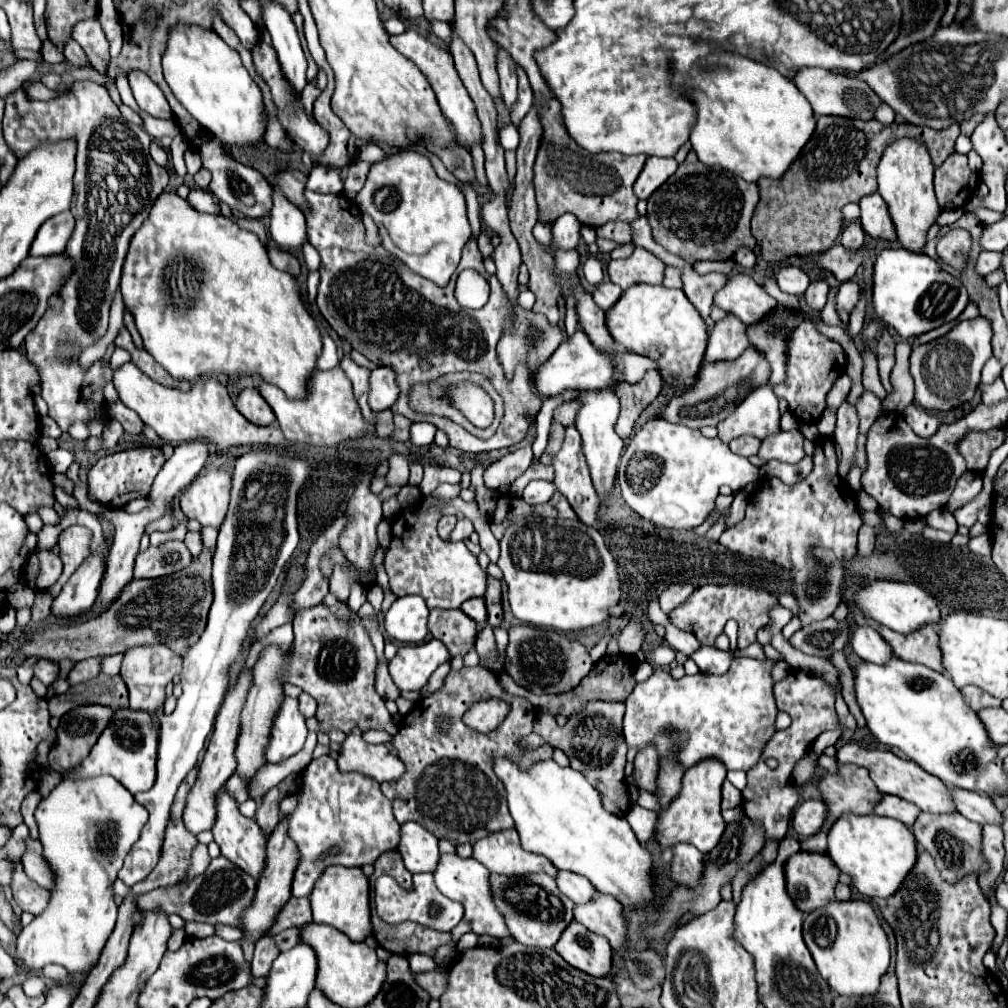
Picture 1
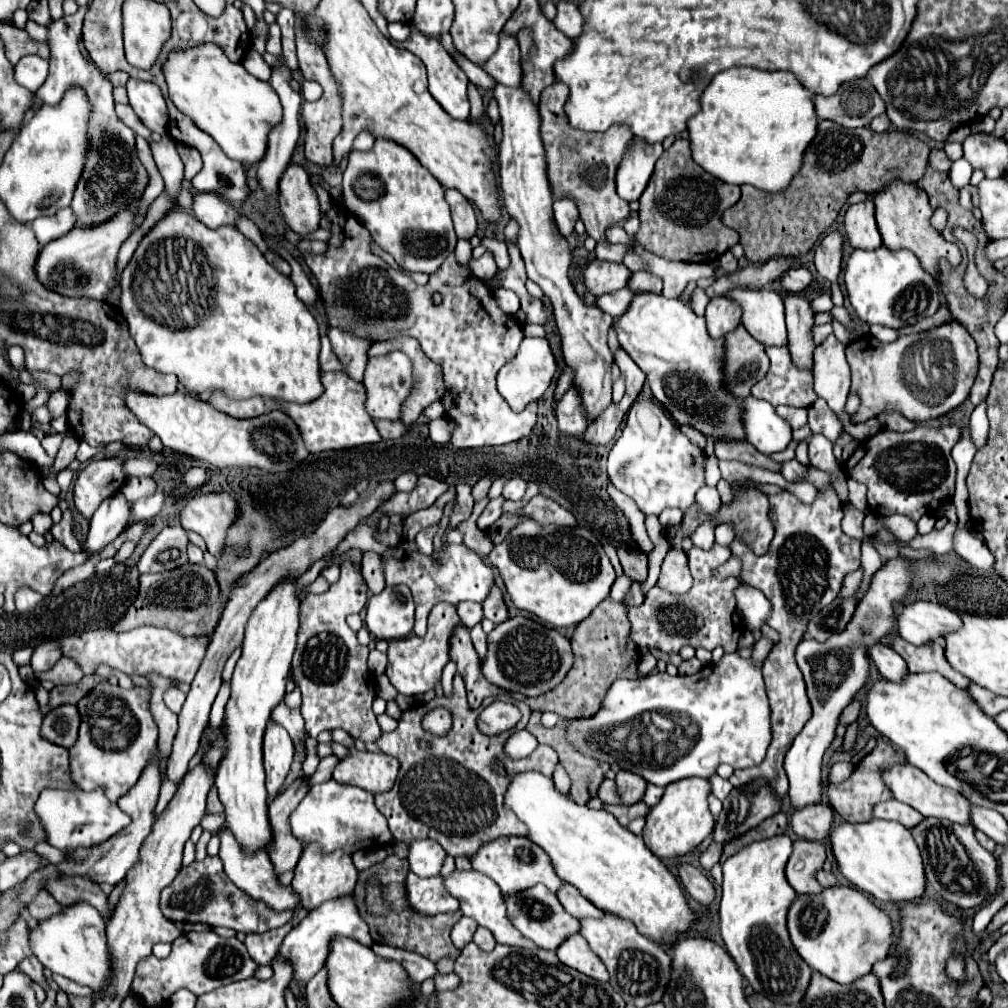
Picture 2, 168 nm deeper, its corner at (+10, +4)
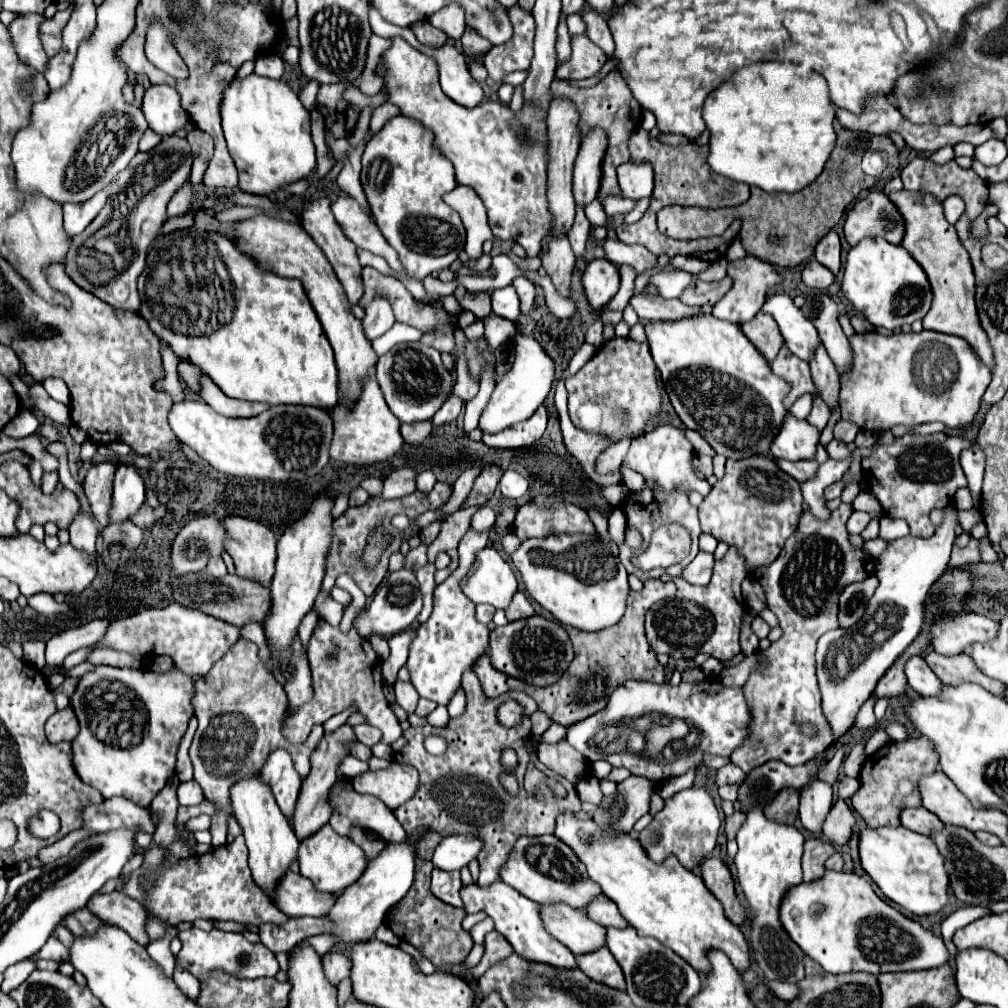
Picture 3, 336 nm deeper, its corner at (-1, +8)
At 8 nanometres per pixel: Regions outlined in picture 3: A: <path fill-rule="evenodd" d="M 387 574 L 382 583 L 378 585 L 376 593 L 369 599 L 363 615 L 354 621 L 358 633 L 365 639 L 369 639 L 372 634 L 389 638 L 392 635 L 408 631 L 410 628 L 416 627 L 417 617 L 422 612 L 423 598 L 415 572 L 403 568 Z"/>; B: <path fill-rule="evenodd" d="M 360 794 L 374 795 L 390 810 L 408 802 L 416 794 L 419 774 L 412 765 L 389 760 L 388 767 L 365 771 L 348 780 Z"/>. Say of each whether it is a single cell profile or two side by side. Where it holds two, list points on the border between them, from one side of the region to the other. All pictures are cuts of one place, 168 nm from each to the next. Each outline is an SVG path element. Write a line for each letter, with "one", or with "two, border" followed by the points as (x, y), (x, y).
A: one
B: one

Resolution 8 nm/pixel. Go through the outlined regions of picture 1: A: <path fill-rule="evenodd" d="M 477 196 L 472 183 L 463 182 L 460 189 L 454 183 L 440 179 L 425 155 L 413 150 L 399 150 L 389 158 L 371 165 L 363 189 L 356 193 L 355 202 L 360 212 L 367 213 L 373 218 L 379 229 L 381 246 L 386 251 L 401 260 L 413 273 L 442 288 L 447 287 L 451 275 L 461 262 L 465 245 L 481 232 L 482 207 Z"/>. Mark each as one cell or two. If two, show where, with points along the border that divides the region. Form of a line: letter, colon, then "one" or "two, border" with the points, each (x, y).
A: two, border (461, 189), (466, 213), (472, 237)

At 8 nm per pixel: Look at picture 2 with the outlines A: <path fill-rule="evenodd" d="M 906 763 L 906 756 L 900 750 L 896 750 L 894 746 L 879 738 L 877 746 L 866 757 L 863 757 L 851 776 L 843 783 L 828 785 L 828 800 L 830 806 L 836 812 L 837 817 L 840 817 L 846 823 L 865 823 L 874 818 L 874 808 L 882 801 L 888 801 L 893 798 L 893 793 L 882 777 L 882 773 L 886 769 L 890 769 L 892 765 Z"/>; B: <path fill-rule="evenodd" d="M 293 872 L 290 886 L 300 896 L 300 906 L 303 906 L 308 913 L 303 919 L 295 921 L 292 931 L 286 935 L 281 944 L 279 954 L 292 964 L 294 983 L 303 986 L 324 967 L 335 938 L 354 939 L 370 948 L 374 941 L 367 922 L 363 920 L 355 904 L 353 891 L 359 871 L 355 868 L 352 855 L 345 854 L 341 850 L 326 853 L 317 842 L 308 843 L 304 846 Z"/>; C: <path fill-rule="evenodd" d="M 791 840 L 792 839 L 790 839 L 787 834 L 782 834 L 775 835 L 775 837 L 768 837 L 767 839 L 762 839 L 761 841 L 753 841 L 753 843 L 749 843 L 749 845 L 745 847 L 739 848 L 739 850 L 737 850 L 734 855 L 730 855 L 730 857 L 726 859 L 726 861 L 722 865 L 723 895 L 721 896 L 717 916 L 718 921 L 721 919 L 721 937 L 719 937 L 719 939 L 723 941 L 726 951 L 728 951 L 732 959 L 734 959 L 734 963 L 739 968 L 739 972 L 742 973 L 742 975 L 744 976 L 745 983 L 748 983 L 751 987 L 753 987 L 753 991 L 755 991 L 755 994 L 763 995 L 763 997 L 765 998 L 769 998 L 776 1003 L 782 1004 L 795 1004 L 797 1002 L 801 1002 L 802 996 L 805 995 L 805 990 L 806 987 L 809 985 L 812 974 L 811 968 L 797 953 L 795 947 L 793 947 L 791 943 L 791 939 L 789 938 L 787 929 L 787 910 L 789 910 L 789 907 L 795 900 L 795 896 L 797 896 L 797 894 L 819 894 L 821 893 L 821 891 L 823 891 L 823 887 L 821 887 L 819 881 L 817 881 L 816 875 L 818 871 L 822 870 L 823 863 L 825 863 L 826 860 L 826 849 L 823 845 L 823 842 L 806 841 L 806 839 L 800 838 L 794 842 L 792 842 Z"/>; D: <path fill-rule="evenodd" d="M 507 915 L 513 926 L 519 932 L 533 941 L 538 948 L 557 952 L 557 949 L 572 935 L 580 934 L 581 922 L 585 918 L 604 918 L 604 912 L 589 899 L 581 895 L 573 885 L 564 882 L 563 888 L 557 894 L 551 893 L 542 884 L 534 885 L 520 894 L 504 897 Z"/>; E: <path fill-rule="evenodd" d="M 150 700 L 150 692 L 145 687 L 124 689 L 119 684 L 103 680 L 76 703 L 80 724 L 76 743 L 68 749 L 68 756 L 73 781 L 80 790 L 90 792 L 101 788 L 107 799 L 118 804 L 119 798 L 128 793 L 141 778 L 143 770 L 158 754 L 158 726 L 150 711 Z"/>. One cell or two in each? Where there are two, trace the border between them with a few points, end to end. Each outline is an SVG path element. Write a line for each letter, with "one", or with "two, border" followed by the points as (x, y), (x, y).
A: one
B: two, border (352, 893), (325, 900), (308, 911)
C: two, border (792, 842), (791, 851), (785, 865), (785, 875), (788, 883), (798, 893)
D: two, border (556, 894), (560, 904), (579, 920)
E: one

